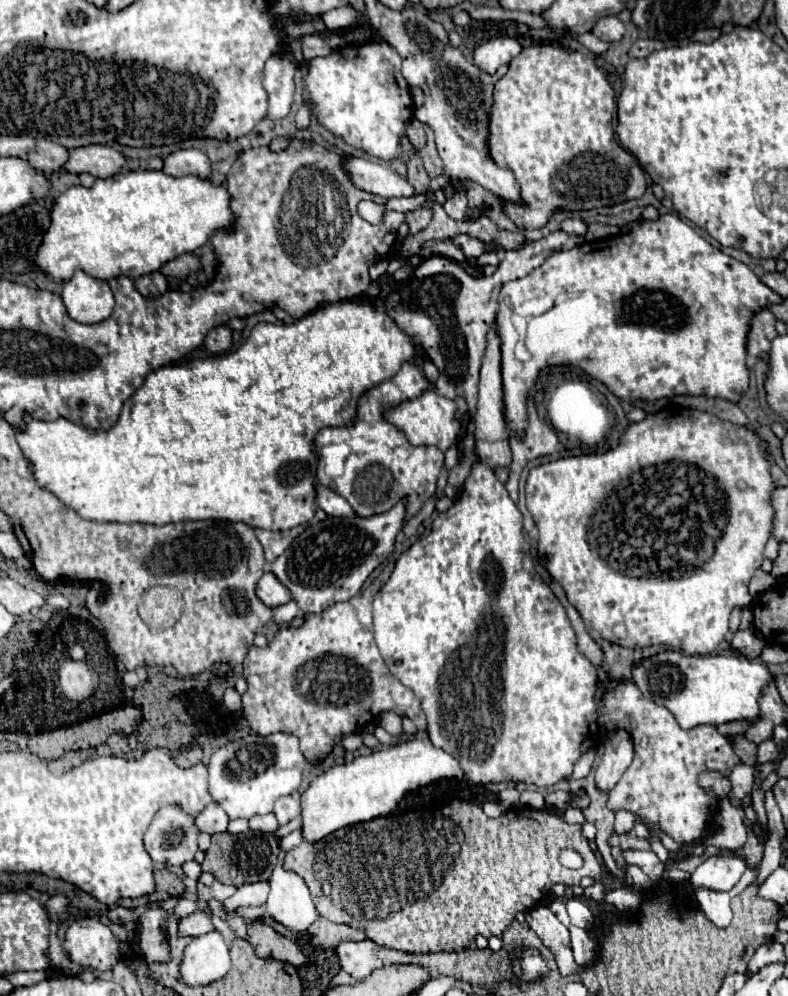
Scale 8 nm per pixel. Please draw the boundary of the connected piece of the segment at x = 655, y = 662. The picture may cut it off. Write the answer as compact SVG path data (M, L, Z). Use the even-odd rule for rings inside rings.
M662 652L642 660L632 670L632 682L646 698L666 706L682 728L698 724L724 724L736 720L756 720L758 700L772 682L772 672L764 662L752 662L738 654L728 656L688 656L682 652Z

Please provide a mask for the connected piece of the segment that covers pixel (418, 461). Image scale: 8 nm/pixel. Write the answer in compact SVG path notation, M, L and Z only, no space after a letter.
M406 362L394 378L368 390L360 398L354 426L324 428L318 432L316 446L346 442L352 448L348 460L344 462L344 474L338 478L320 476L318 482L326 488L332 488L340 496L344 496L358 516L368 518L368 516L384 514L400 500L404 500L406 502L404 522L408 522L434 496L436 480L444 466L444 454L436 446L412 446L406 434L384 418L386 410L396 408L406 400L414 400L432 388L434 388L432 382L420 370L414 364Z

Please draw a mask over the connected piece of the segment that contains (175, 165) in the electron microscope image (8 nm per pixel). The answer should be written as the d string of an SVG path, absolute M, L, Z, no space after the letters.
M176 150L176 152L168 154L164 158L162 172L168 176L174 176L174 178L182 178L188 174L210 178L210 174L212 174L210 160L200 150Z

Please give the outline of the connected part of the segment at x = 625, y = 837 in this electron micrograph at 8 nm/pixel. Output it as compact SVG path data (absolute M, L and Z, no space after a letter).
M620 834L620 836L616 838L616 844L618 844L622 850L650 850L648 840L636 838L636 836L630 836L630 834Z

